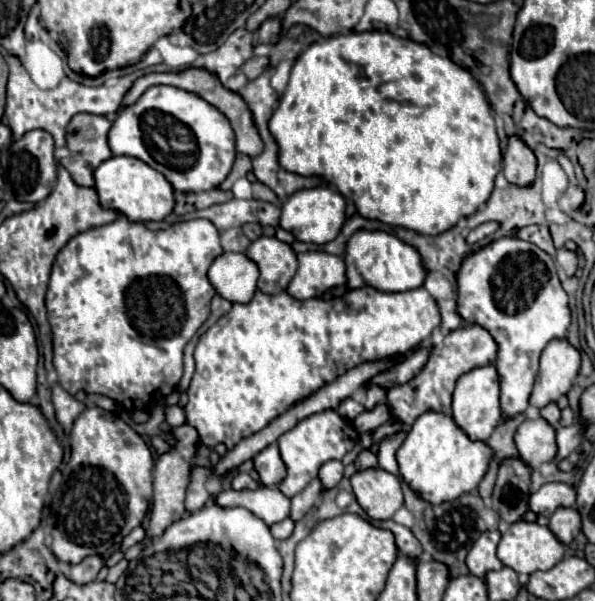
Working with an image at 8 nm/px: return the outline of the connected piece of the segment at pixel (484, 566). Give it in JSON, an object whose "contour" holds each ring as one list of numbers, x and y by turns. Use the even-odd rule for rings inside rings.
{"contour":[[495,529,495,531,481,533,481,537,475,541,471,551,467,553,467,567,473,575,485,575,487,571,503,567,503,563,495,555,499,539,501,533]]}

